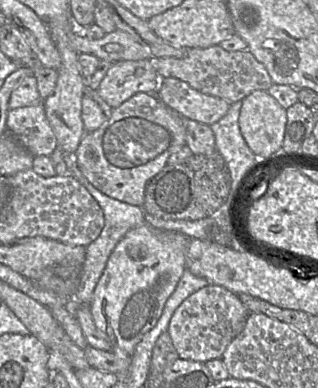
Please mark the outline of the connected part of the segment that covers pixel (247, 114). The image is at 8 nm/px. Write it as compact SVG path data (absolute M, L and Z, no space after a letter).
M256 90L242 99L239 130L259 159L282 151L286 122L286 109L268 91Z

